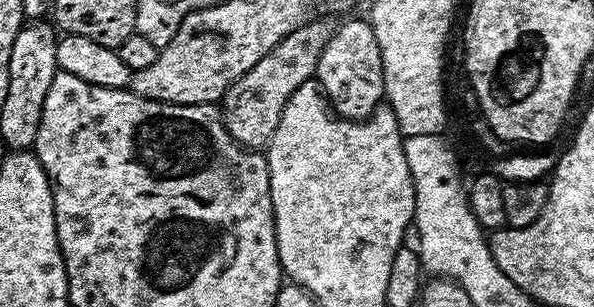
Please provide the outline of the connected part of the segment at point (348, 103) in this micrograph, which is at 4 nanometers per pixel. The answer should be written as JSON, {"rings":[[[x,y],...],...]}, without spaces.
{"rings":[[[370,21],[336,25],[335,35],[329,40],[329,44],[325,44],[315,73],[318,85],[338,117],[352,120],[370,117],[384,97],[381,50]]]}

